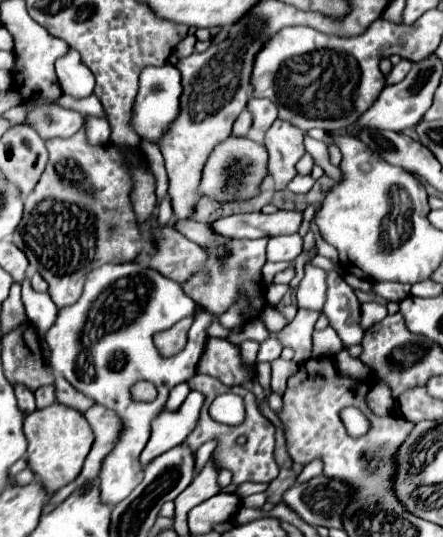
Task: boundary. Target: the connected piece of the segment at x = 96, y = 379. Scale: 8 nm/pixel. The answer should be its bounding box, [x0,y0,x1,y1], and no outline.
[44,263,212,507]

